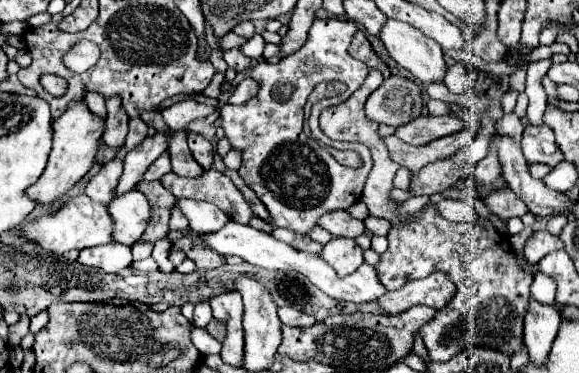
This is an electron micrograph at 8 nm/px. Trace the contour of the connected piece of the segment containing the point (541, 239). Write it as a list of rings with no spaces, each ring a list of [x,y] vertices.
[[[535,231],[523,245],[525,259],[535,265],[539,259],[543,259],[547,253],[553,253],[557,249],[563,249],[563,243],[559,237],[549,235],[547,231]]]

